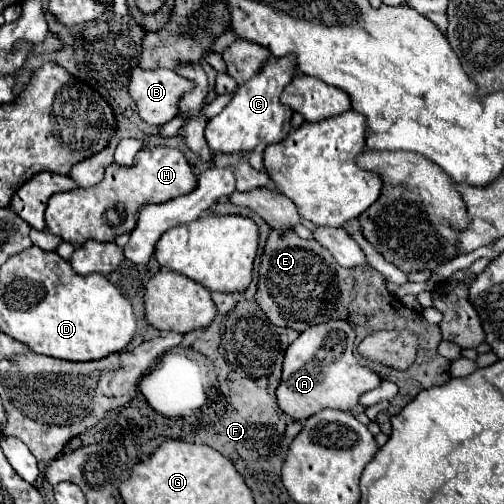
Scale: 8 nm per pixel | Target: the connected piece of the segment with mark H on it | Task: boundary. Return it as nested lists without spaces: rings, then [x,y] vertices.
[[[144,147],[136,153],[130,167],[120,167],[116,163],[108,165],[106,177],[90,189],[74,189],[66,193],[56,193],[48,201],[46,227],[50,233],[82,245],[88,239],[112,241],[114,235],[130,233],[136,227],[138,213],[144,205],[166,203],[180,193],[190,193],[196,189],[196,175],[186,155],[172,147]]]

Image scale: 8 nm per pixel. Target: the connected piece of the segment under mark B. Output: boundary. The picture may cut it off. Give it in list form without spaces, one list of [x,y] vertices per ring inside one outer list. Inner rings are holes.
[[[132,69],[130,95],[148,125],[164,125],[178,115],[180,99],[192,91],[192,81],[170,69]]]

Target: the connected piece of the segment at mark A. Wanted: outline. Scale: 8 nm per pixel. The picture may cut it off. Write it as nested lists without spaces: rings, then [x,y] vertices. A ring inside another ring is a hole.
[[[334,319],[328,323],[314,325],[300,333],[300,337],[288,347],[284,357],[282,381],[276,391],[278,405],[292,419],[304,421],[322,409],[350,411],[358,405],[358,397],[380,385],[382,377],[364,367],[354,357],[354,327],[346,319]]]

